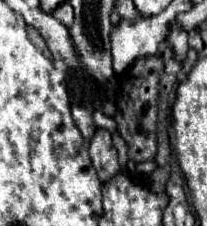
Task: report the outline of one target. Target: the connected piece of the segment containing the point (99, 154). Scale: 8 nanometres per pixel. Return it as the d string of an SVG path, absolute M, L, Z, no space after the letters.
M97 129L93 139L91 139L91 147L89 147L89 155L93 161L93 167L99 175L99 179L105 183L107 179L111 179L117 171L119 171L119 163L117 163L117 149L113 147L111 141L111 133L107 129Z

